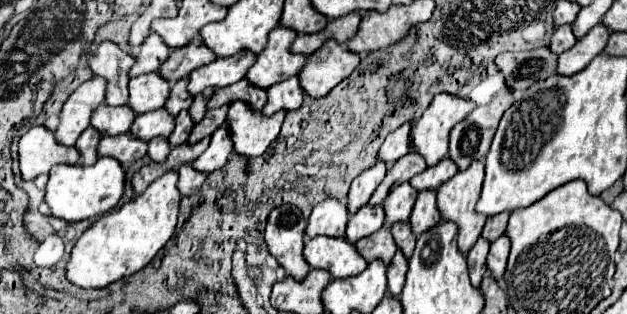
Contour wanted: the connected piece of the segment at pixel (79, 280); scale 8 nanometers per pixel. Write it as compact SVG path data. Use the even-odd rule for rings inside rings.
M175 170L165 172L143 194L123 204L121 208L101 216L77 240L67 264L67 278L81 288L105 288L111 282L145 268L175 234L181 202L177 180L179 174L175 174Z

